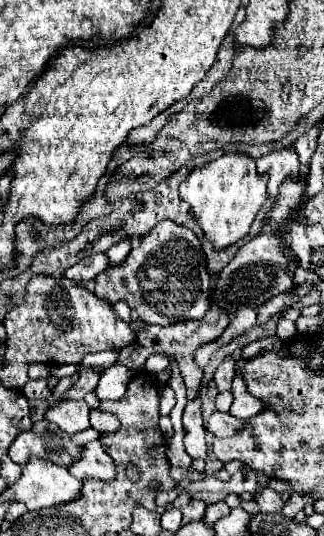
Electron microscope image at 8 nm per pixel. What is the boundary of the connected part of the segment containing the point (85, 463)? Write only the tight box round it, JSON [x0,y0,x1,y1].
[68,441,116,481]

